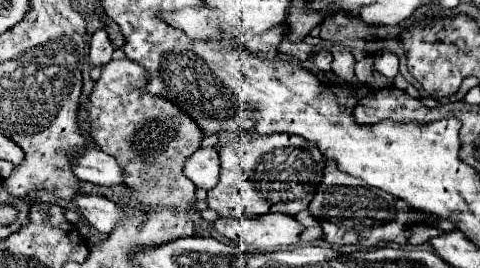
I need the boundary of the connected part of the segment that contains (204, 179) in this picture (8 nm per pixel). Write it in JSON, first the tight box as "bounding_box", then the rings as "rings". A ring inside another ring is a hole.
{"bounding_box":[184,148,220,190],"rings":[[[198,148],[184,164],[184,176],[190,178],[196,188],[210,190],[218,184],[220,160],[216,148]]]}

